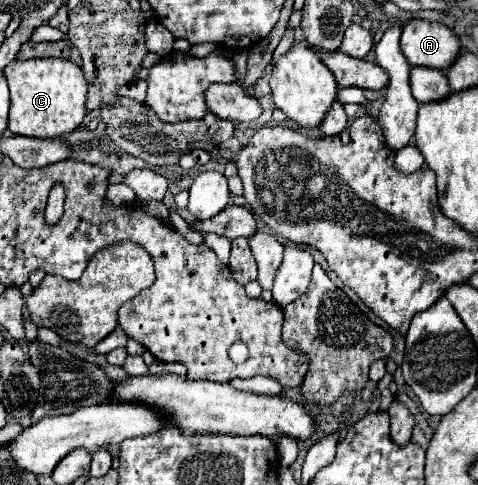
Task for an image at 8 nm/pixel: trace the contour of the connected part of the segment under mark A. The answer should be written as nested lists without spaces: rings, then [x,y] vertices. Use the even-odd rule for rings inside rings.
[[[408,20],[402,28],[400,48],[412,66],[444,70],[462,50],[458,36],[440,22]]]

